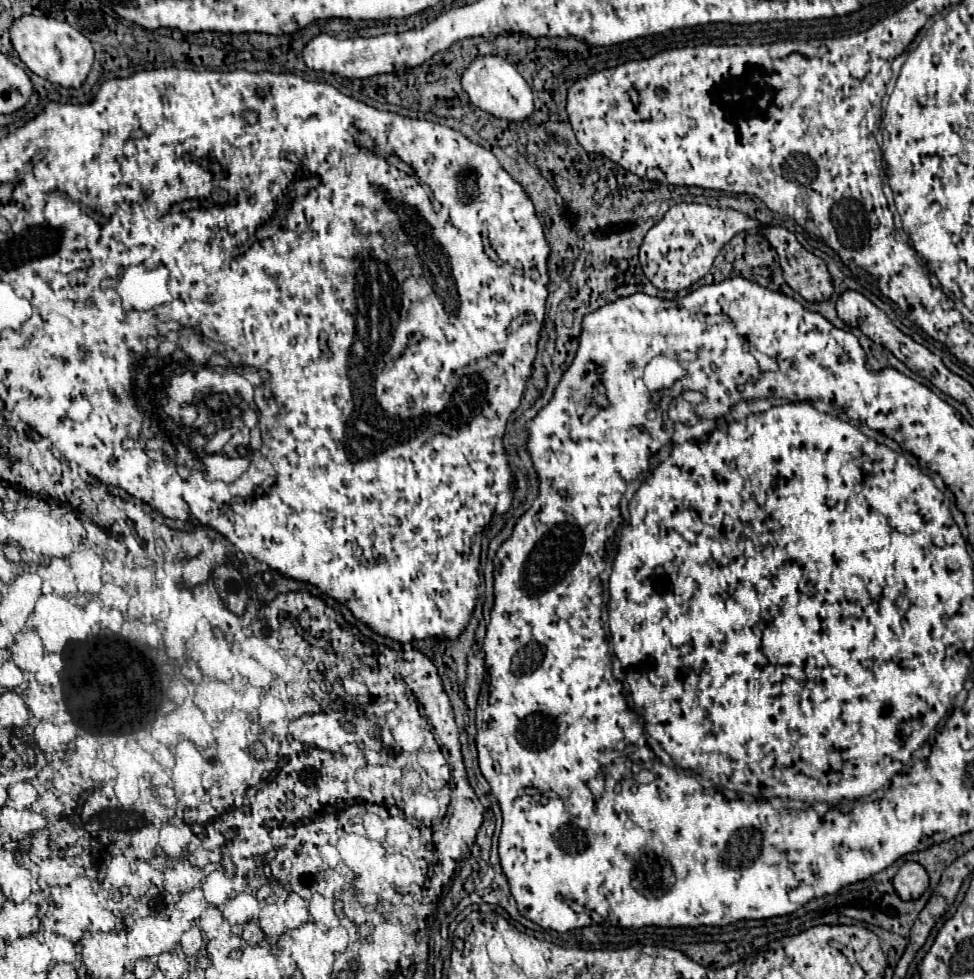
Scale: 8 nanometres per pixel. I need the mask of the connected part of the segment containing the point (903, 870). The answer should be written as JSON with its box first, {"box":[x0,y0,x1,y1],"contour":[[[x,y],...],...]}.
{"box":[894,861,928,901],"contour":[[[906,861],[898,869],[898,873],[894,877],[894,889],[904,901],[918,899],[928,889],[928,873],[926,873],[926,869],[920,863]]]}

